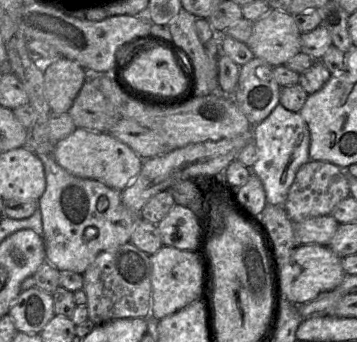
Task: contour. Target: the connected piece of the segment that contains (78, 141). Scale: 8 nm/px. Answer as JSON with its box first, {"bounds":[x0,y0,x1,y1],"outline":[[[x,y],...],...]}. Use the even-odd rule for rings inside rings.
{"bounds":[53,128,144,191],"outline":[[[76,128],[70,135],[55,143],[53,155],[56,162],[70,174],[100,181],[119,191],[123,191],[135,179],[144,161],[112,134],[85,128]]]}

